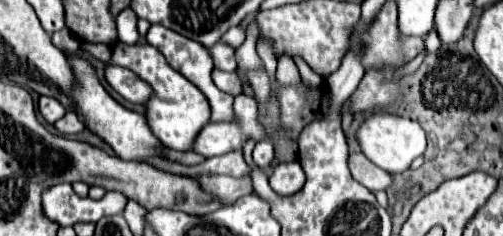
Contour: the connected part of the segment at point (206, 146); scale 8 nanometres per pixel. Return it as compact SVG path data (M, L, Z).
M237 95L233 103L235 121L219 121L207 123L197 141L193 151L201 153L203 157L225 155L231 151L243 151L243 145L253 139L255 143L267 137L263 123L259 121L259 107L257 101L249 95Z

